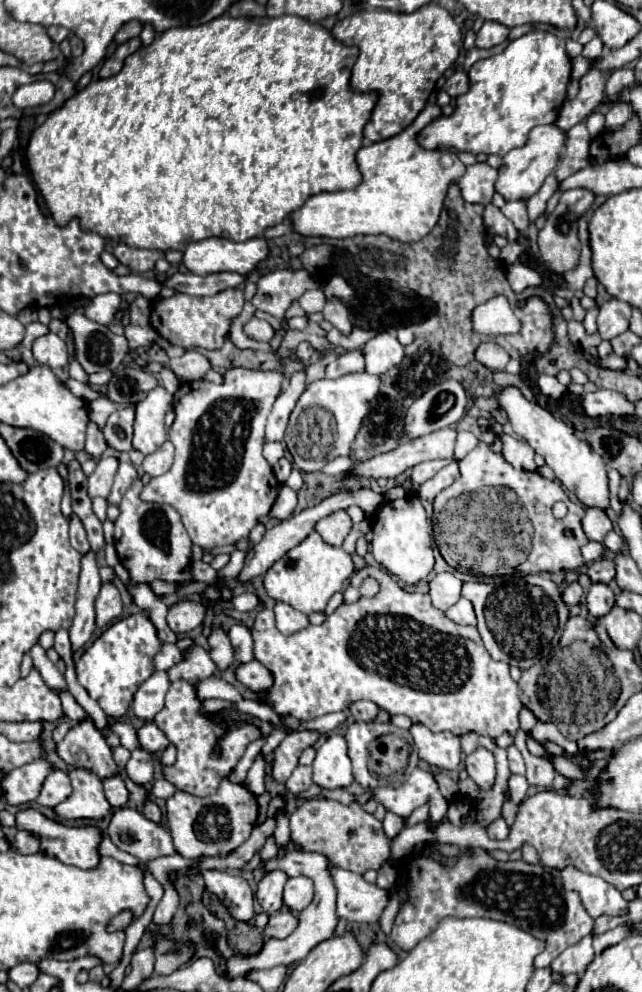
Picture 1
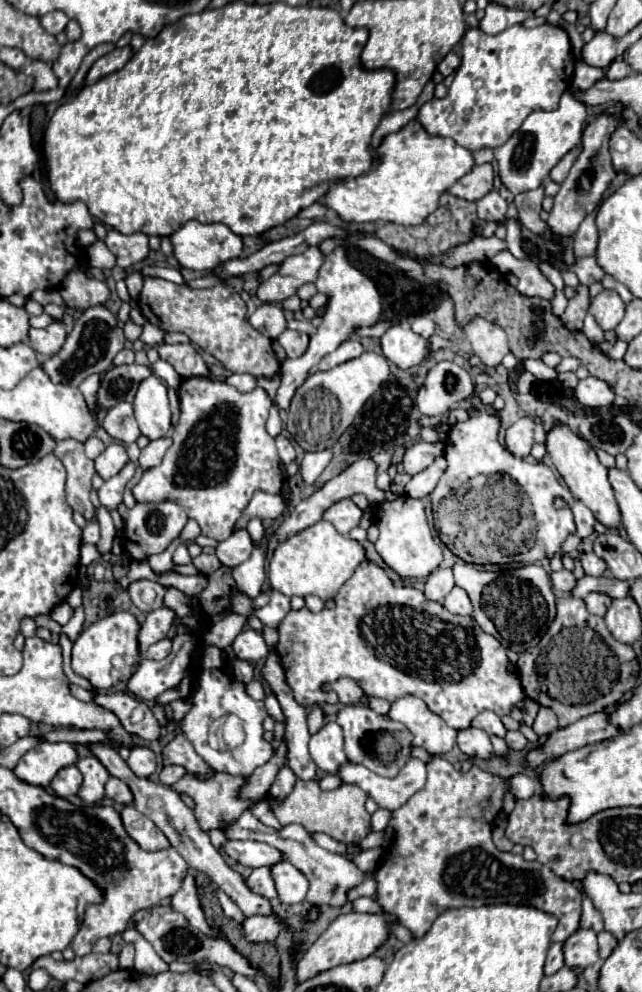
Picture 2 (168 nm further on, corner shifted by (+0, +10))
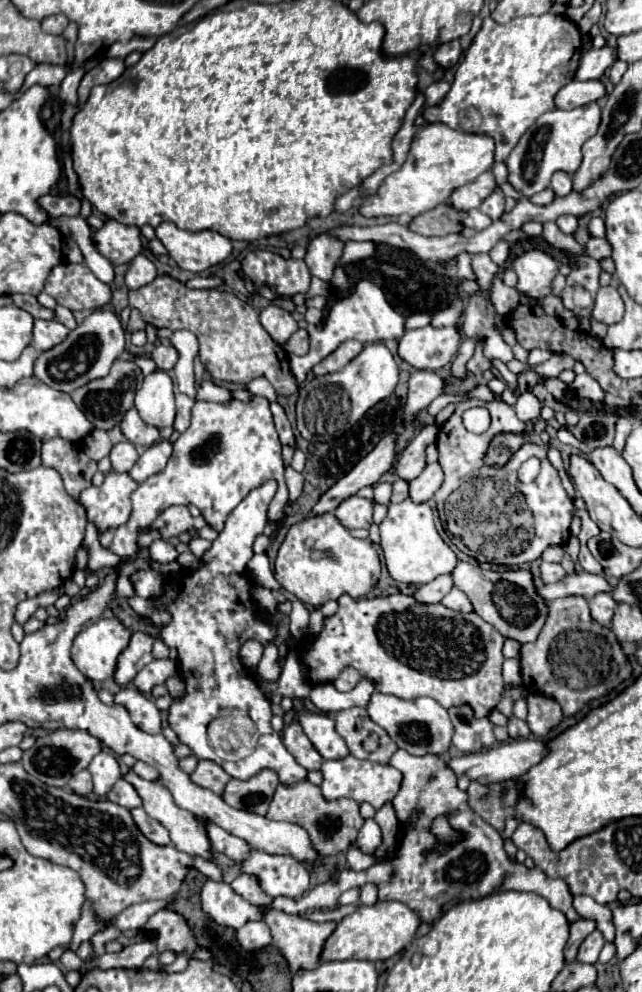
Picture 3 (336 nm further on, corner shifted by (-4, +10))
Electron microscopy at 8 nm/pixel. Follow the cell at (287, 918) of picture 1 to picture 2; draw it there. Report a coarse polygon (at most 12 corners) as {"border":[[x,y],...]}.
{"border":[[248,917],[244,937],[250,943],[276,941],[282,919]]}

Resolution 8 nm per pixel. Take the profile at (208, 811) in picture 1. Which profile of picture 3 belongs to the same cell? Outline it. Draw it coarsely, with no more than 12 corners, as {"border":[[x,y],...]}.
{"border":[[198,761],[190,775],[196,785],[218,797],[230,775],[212,761]]}

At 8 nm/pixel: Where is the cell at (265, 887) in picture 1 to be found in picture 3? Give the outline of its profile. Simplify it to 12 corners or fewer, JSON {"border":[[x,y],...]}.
{"border":[[242,873],[230,887],[252,905],[270,905],[254,875]]}

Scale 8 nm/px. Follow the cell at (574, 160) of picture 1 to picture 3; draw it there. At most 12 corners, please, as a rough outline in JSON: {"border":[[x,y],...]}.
{"border":[[556,171],[552,189],[556,197],[572,191],[572,177],[566,171]]}

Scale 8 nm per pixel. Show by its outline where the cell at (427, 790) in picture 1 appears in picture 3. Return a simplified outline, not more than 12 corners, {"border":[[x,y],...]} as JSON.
{"border":[[352,755],[324,761],[326,799],[350,797],[374,809],[390,803],[402,773]]}

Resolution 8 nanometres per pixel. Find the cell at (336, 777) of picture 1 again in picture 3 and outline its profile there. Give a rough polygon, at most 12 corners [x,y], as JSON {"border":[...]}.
{"border":[[304,711],[304,733],[322,755],[338,761],[350,753],[330,715]]}

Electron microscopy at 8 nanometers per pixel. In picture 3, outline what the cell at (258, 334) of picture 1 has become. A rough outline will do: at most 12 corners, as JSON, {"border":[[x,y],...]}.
{"border":[[268,305],[260,323],[278,345],[298,331],[286,309]]}

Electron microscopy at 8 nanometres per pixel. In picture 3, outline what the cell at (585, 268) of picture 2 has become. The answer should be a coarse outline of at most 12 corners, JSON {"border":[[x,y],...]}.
{"border":[[588,239],[586,255],[596,261],[610,257],[606,239]]}

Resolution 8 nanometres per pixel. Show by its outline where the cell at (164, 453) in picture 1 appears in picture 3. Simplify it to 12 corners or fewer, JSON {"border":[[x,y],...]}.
{"border":[[158,441],[132,467],[138,483],[160,473],[172,455],[170,441]]}

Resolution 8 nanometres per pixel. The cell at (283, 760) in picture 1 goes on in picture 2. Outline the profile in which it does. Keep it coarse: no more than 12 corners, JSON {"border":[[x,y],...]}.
{"border":[[286,743],[258,767],[238,795],[250,803],[266,797],[276,773],[286,763]]}

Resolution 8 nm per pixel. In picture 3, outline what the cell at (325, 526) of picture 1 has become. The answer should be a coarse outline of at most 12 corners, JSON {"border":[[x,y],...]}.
{"border":[[352,495],[334,515],[346,529],[372,525],[372,501]]}

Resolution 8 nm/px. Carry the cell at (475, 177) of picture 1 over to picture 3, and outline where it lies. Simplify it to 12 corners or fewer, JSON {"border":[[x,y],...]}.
{"border":[[492,171],[450,195],[456,209],[470,211],[496,189]]}

